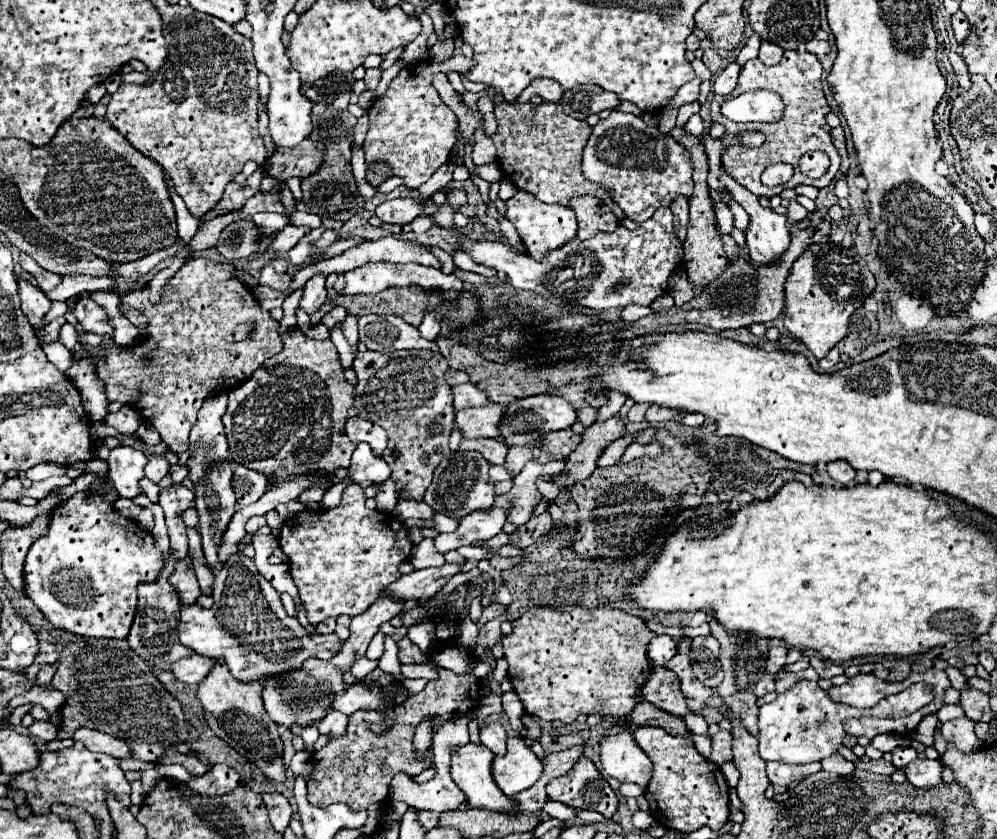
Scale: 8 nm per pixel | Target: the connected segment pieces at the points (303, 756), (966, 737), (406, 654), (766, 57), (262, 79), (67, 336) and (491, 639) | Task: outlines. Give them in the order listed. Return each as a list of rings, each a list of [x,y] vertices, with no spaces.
[[[297,752],[291,760],[291,772],[295,776],[303,776],[305,780],[309,780],[311,772],[313,772],[313,758],[307,752]]]
[[[961,716],[961,718],[955,718],[955,720],[949,720],[941,726],[943,730],[943,736],[949,744],[955,744],[957,750],[961,752],[973,752],[973,750],[979,750],[981,744],[975,736],[975,722]]]
[[[409,638],[399,642],[399,660],[401,664],[431,664],[431,658],[425,656]]]
[[[761,40],[759,58],[761,58],[765,64],[777,64],[777,62],[783,58],[783,48],[777,46],[777,44],[773,44],[773,42]]]
[[[258,74],[258,92],[259,102],[263,104],[263,108],[267,106],[267,98],[269,98],[269,78],[265,74]]]
[[[63,324],[59,330],[59,342],[67,348],[67,350],[75,350],[77,348],[77,330],[73,324]]]
[[[503,616],[487,622],[487,624],[483,626],[483,630],[479,630],[477,644],[479,644],[479,646],[485,646],[485,648],[491,648],[493,644],[497,644],[499,638],[501,638],[501,630],[499,630],[501,622],[503,622]]]

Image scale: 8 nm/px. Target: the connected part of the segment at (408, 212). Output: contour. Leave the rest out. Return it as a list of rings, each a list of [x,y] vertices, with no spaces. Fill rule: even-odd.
[[[413,198],[387,200],[375,208],[375,214],[385,224],[411,224],[421,214],[421,202]]]

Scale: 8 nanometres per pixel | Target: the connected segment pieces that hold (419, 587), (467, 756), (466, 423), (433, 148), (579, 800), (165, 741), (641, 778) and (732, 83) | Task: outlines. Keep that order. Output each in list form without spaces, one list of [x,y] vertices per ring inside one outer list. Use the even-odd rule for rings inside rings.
[[[445,562],[439,568],[415,570],[407,576],[401,576],[397,582],[393,582],[393,586],[385,588],[385,594],[401,600],[431,598],[459,572],[461,572],[461,564],[455,564],[455,562]]]
[[[475,744],[459,746],[451,756],[451,778],[467,794],[469,806],[513,814],[517,808],[495,786],[491,776],[491,762],[493,752],[489,748]]]
[[[487,404],[477,408],[465,408],[455,414],[455,422],[463,428],[465,438],[497,438],[501,440],[499,424],[505,414],[505,406],[501,404]]]
[[[455,48],[453,56],[445,62],[421,60],[405,66],[389,84],[387,92],[369,108],[369,132],[363,144],[367,166],[371,162],[385,162],[393,176],[403,178],[403,186],[417,188],[427,182],[439,166],[447,164],[457,138],[457,116],[439,98],[431,78],[439,72],[467,74],[471,66],[475,66],[475,60],[467,60],[461,48]]]
[[[581,754],[567,774],[547,784],[547,796],[571,808],[593,808],[605,818],[611,818],[619,806],[617,794],[585,754]]]
[[[75,638],[61,652],[55,666],[53,686],[67,696],[61,708],[59,738],[71,738],[81,726],[101,730],[123,738],[131,746],[133,758],[145,762],[153,762],[165,748],[185,742],[187,724],[181,704],[161,686],[147,662],[125,640]]]
[[[629,728],[601,740],[601,764],[603,770],[615,780],[635,782],[643,788],[647,788],[653,772],[649,756],[637,746]]]
[[[737,62],[729,64],[729,66],[717,76],[717,80],[715,80],[715,84],[713,84],[713,92],[715,92],[715,94],[731,94],[731,92],[735,90],[735,86],[737,86],[739,70],[741,70],[741,66],[739,66]]]

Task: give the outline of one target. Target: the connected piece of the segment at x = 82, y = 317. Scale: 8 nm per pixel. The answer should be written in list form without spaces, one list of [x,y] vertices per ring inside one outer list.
[[[89,296],[77,300],[77,304],[75,304],[75,316],[77,316],[77,322],[85,330],[101,334],[101,336],[103,334],[113,336],[113,324],[111,324],[107,312],[99,304],[95,304]]]

